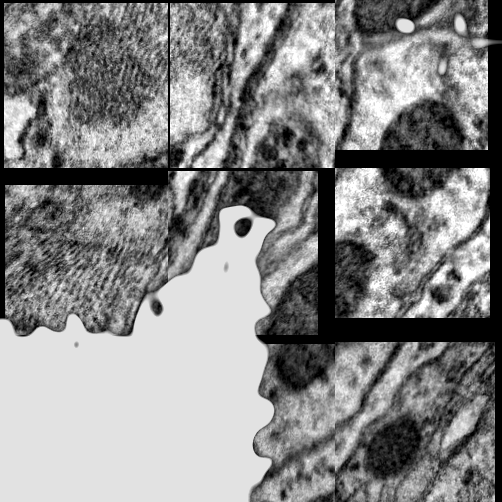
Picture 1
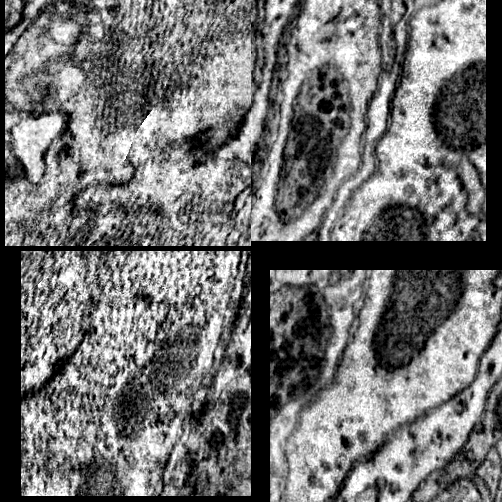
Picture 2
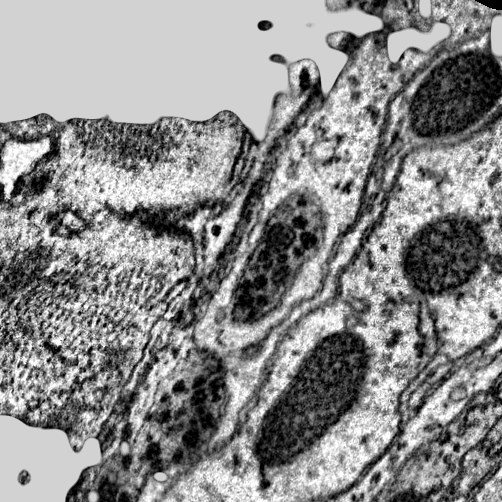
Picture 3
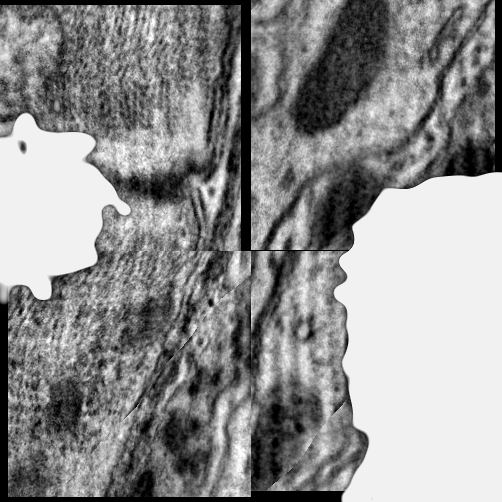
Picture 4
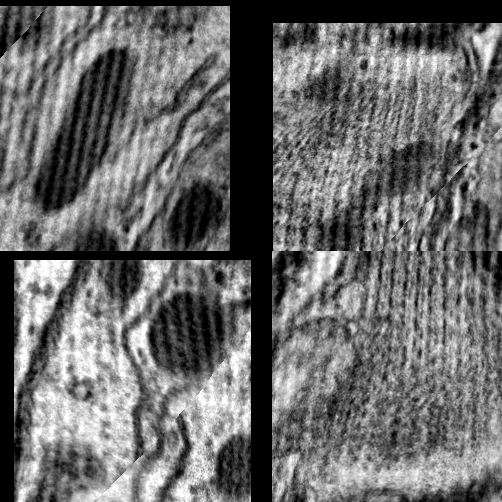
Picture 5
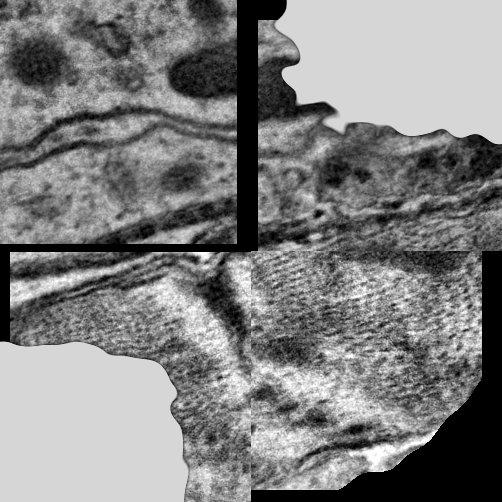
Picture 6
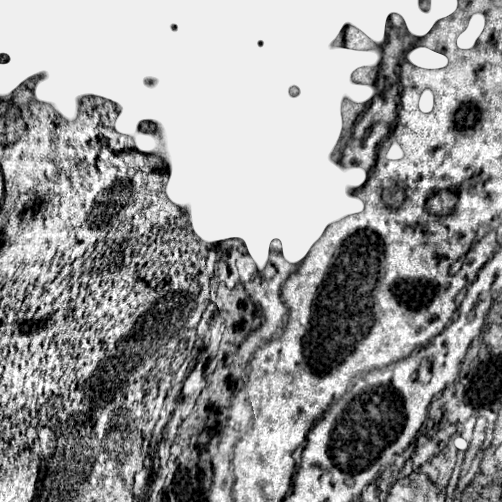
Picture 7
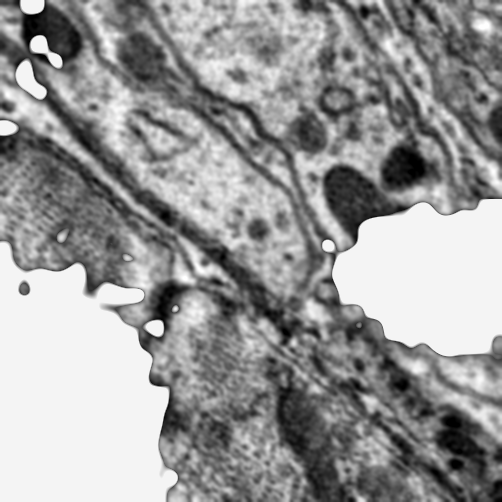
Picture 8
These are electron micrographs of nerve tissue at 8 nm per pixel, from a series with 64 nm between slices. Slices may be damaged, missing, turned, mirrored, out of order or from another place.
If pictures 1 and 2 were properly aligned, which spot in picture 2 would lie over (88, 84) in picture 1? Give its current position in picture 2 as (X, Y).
(113, 98)

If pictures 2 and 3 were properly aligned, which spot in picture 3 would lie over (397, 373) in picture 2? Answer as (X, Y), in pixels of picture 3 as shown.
(283, 465)

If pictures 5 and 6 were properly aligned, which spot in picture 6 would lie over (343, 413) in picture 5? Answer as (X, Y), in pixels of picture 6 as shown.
(196, 418)

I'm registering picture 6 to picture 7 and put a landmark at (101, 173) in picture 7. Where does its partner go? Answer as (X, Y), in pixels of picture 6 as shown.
(251, 373)

